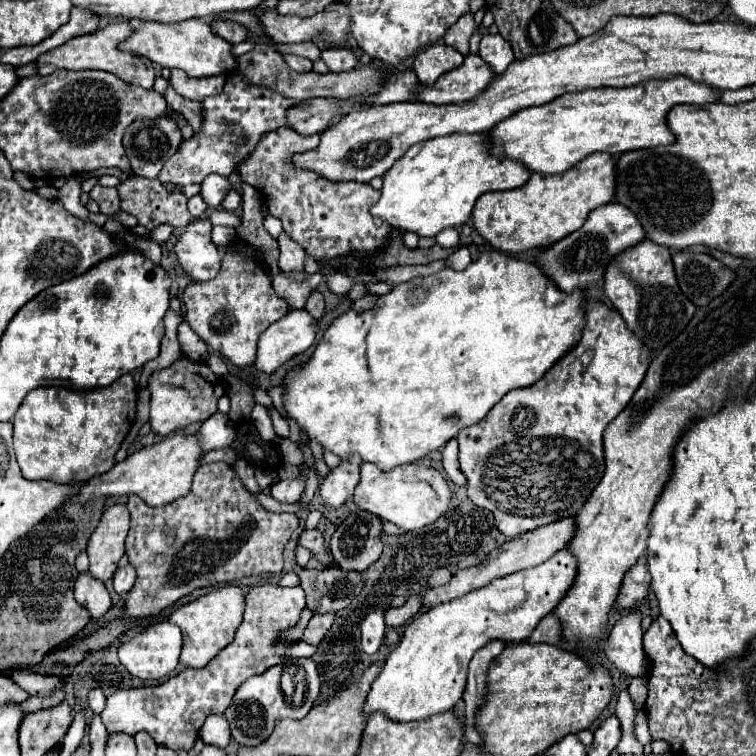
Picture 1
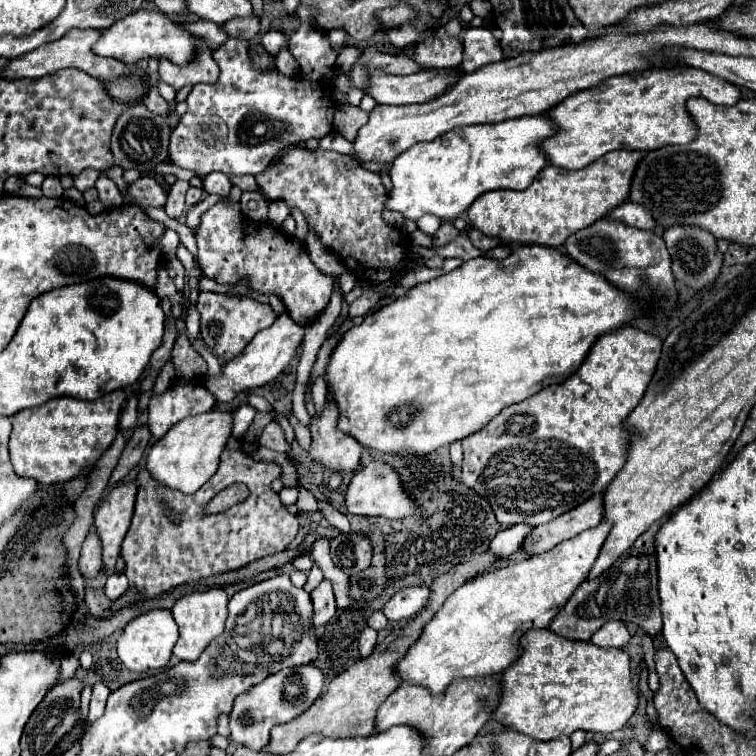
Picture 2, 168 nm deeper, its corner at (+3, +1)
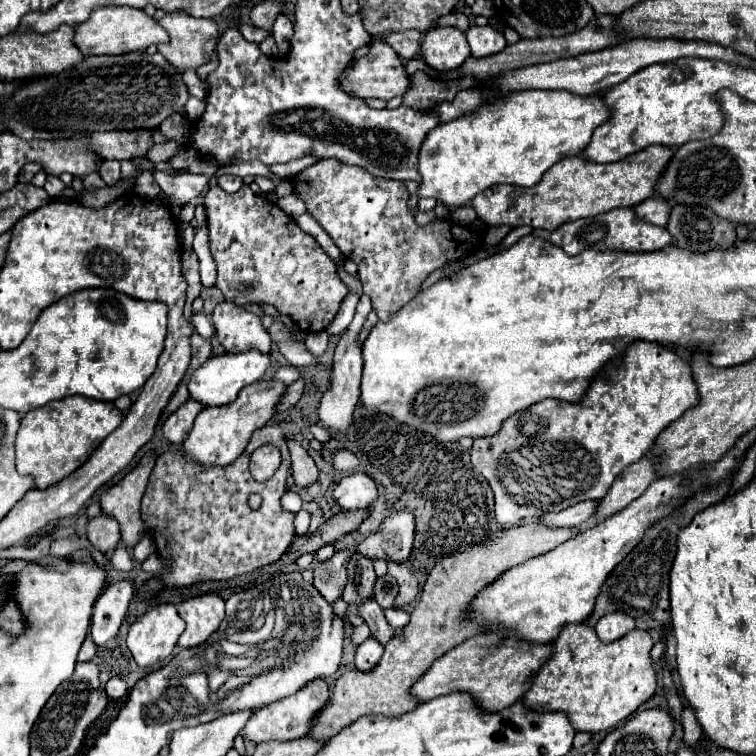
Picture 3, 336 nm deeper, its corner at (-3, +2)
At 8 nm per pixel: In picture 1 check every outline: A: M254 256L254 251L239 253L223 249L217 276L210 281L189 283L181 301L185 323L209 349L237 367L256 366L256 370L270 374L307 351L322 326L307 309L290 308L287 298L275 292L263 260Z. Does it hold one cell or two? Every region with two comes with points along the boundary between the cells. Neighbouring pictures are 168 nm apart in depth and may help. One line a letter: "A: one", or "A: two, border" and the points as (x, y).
A: two, border (290, 309), (275, 320), (259, 336), (254, 365)

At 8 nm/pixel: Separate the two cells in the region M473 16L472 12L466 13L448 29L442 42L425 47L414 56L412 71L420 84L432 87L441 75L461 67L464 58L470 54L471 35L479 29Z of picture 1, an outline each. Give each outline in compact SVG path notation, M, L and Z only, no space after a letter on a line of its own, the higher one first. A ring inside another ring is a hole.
M472 12L466 13L464 18L457 20L457 23L452 25L448 29L447 34L443 36L443 42L449 45L449 47L453 47L456 51L459 51L464 58L470 54L469 41L471 35L479 29L473 16Z
M442 41L419 50L417 56L414 56L412 71L417 75L420 84L432 87L441 75L457 70L463 61L464 57L459 51Z

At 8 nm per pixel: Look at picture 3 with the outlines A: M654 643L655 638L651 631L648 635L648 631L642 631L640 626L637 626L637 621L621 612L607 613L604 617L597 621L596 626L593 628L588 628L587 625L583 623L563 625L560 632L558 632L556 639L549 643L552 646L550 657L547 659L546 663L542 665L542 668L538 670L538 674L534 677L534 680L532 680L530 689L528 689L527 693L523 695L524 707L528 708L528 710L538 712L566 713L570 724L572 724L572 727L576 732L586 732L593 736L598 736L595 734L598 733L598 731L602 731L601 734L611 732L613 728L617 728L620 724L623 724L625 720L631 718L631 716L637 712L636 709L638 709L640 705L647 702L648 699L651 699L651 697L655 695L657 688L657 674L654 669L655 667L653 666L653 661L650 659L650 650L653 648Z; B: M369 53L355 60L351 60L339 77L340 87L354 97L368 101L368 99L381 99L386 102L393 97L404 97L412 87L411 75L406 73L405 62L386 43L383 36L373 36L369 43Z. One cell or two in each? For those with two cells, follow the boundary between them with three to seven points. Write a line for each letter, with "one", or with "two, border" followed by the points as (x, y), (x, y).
A: two, border (636, 625), (632, 630), (612, 642), (603, 642), (595, 634), (593, 628)
B: one

